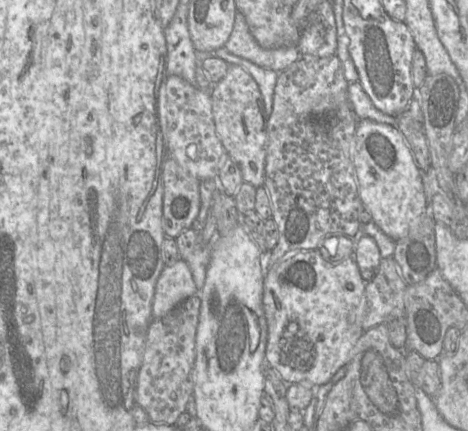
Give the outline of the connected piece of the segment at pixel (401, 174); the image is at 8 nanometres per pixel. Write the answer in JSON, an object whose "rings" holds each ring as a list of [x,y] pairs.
{"rings":[[[358,120],[354,141],[354,167],[357,177],[359,197],[372,216],[372,221],[387,236],[397,241],[406,237],[427,210],[422,173],[416,166],[412,155],[397,128],[370,120]]]}

